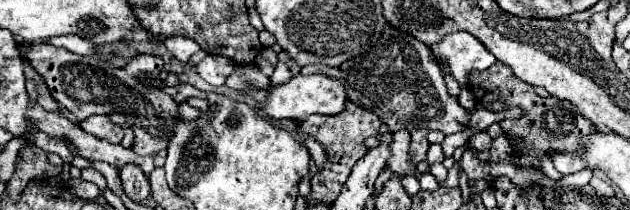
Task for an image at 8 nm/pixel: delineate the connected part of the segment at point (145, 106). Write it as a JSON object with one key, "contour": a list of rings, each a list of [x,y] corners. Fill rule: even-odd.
{"contour":[[[22,43],[24,47],[24,59],[36,69],[36,73],[44,79],[50,95],[66,107],[70,113],[76,115],[78,123],[88,119],[90,115],[102,115],[112,111],[122,111],[126,115],[126,121],[130,129],[134,131],[134,151],[138,155],[154,155],[168,147],[168,141],[172,137],[172,125],[180,119],[180,113],[176,113],[178,105],[176,101],[154,87],[144,87],[136,81],[136,75],[156,75],[164,67],[162,57],[158,55],[138,55],[128,61],[124,69],[112,69],[106,67],[98,59],[88,59],[74,55],[70,51],[64,51],[58,57],[58,49],[50,43]],[[58,77],[72,79],[62,81],[66,85],[76,87],[58,87]]]}

